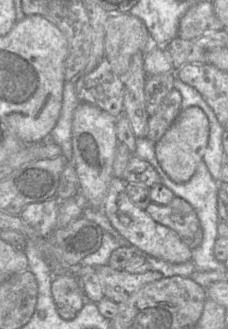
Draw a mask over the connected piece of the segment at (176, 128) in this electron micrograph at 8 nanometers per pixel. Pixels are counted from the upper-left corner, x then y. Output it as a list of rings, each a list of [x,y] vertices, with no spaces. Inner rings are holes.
[[[191,106],[181,111],[167,132],[154,144],[158,163],[173,181],[184,183],[192,178],[202,162],[209,133],[208,116],[202,108]]]

